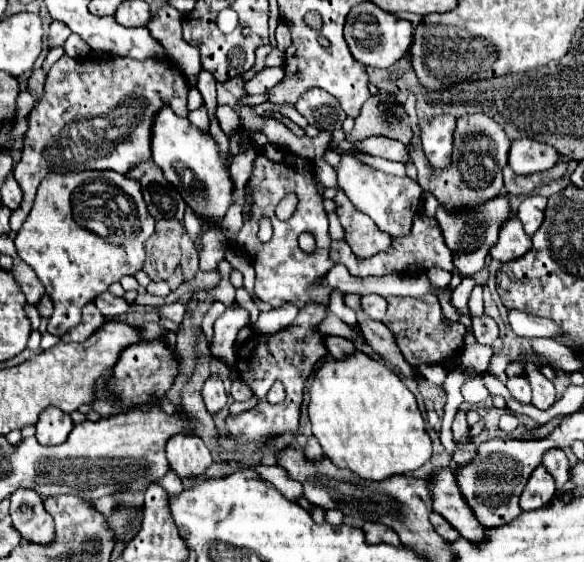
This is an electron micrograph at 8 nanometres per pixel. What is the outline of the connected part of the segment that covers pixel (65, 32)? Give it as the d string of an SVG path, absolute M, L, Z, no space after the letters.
M54 20L52 26L50 26L50 38L48 38L50 48L54 48L54 46L62 46L70 34L72 34L72 32L70 32L70 28L68 28L66 24L60 24L60 22Z

